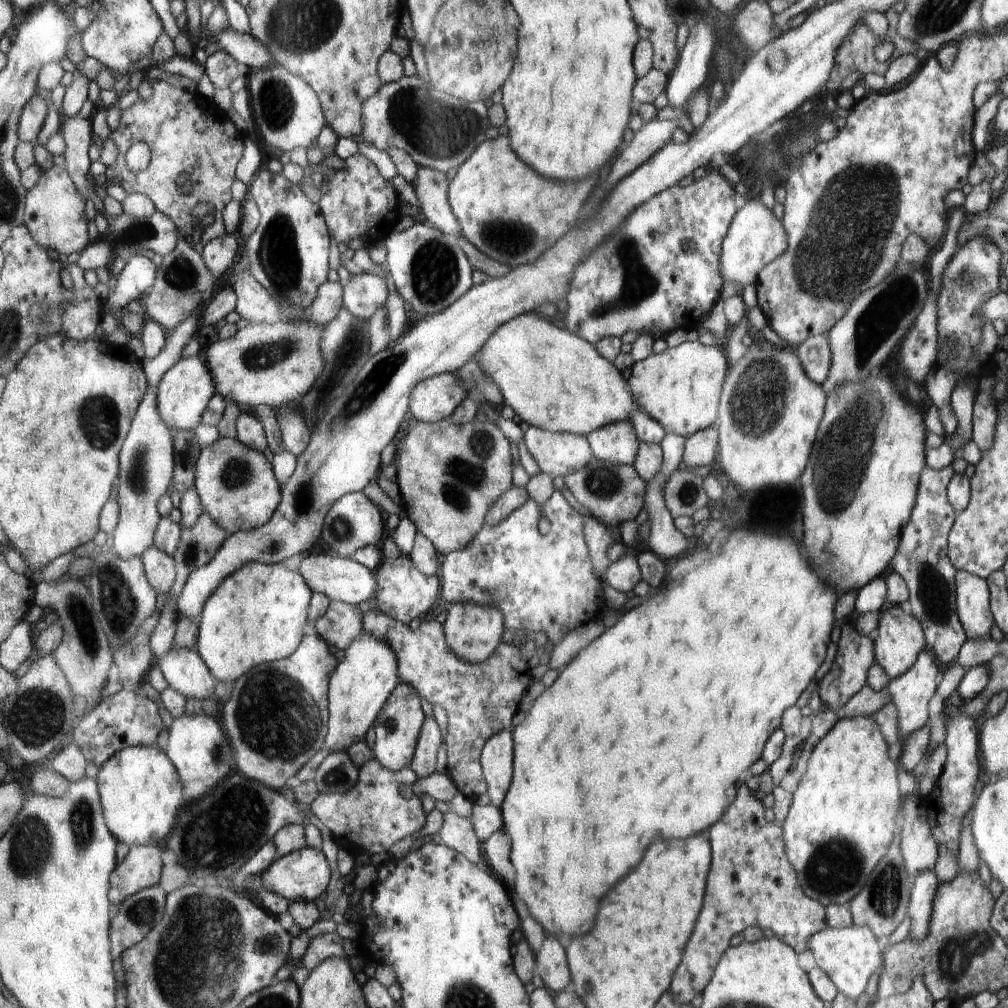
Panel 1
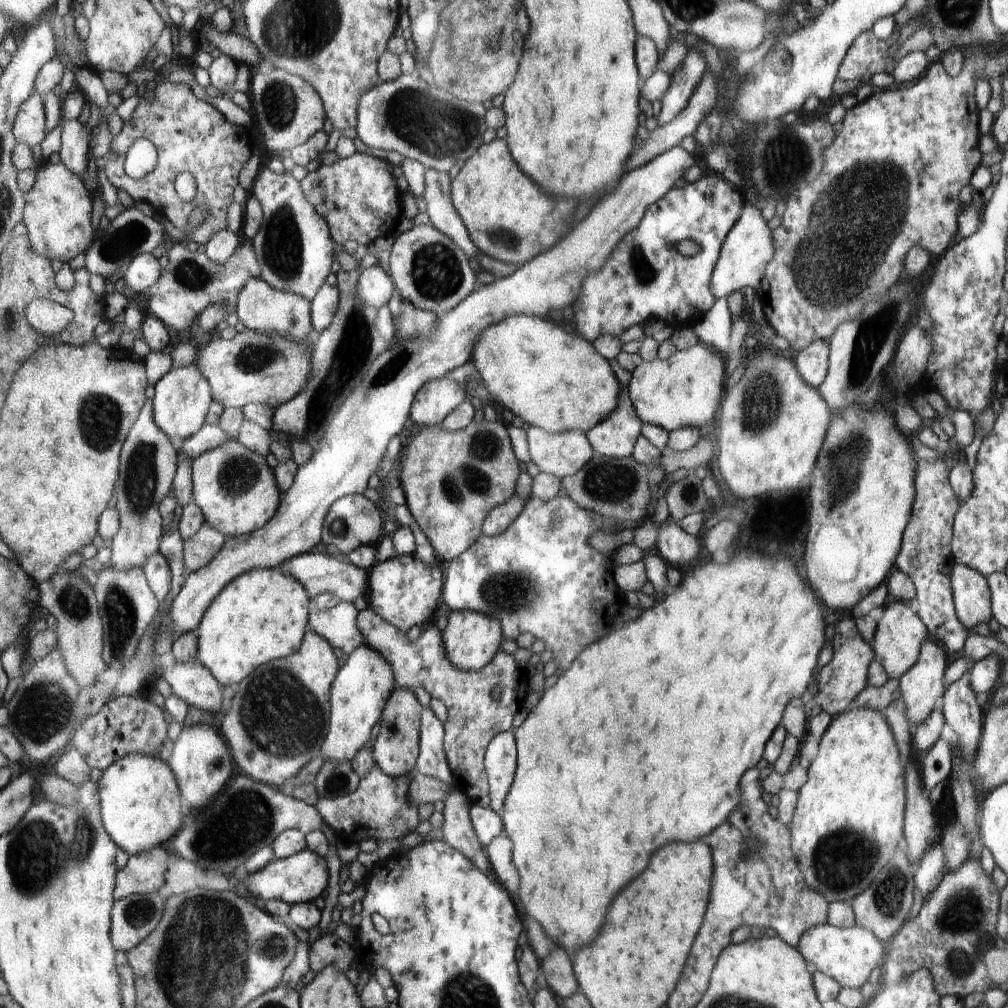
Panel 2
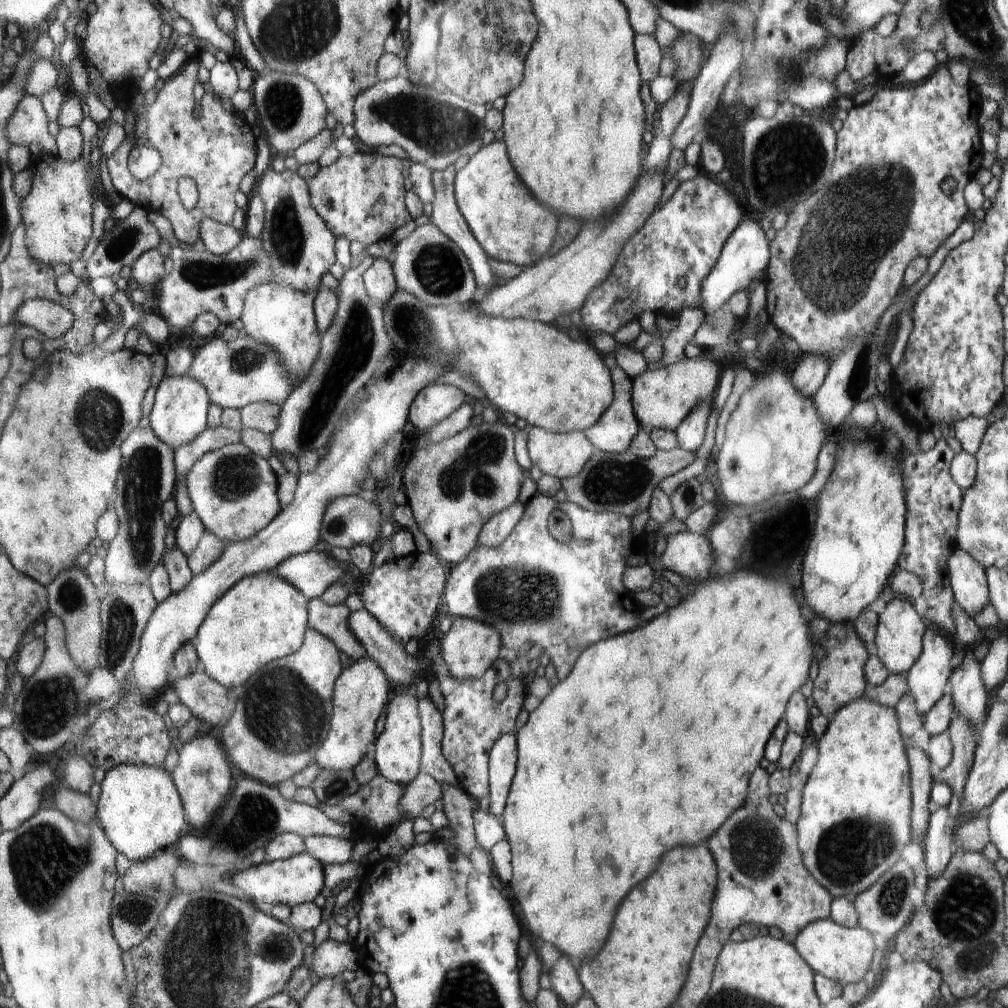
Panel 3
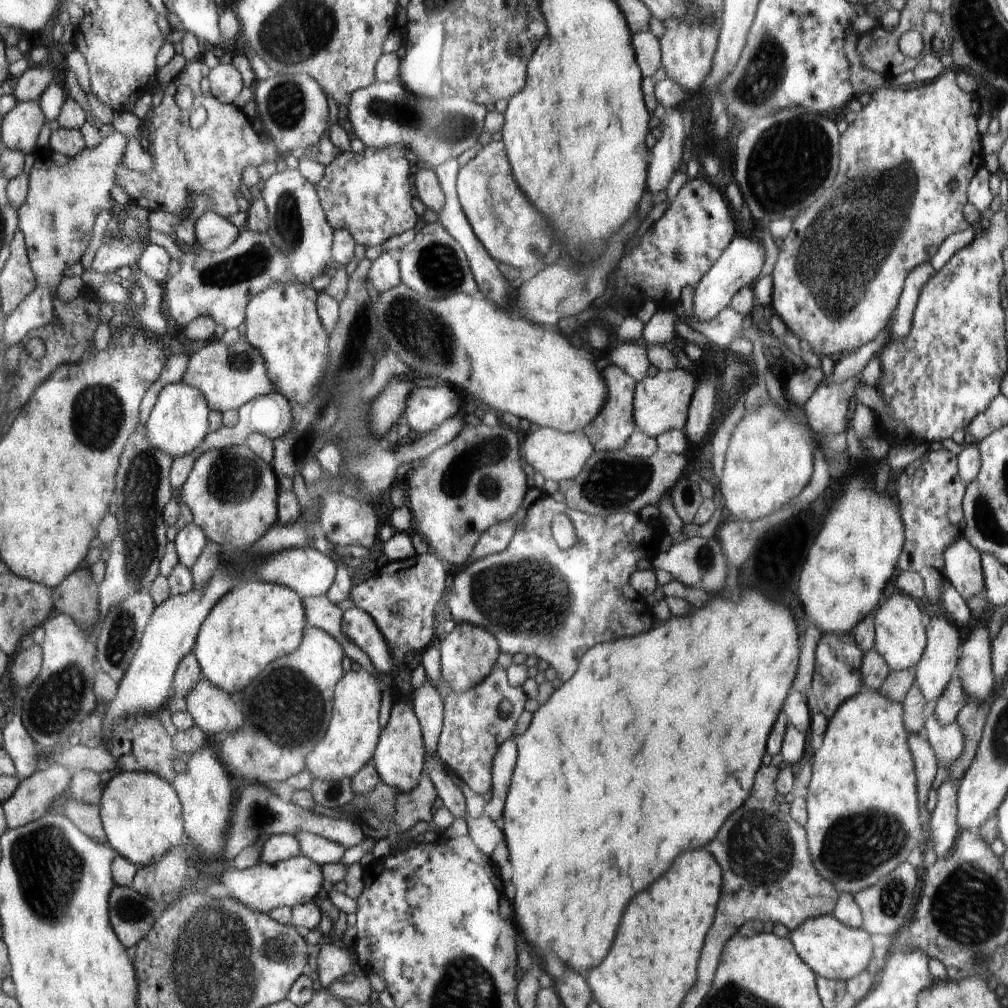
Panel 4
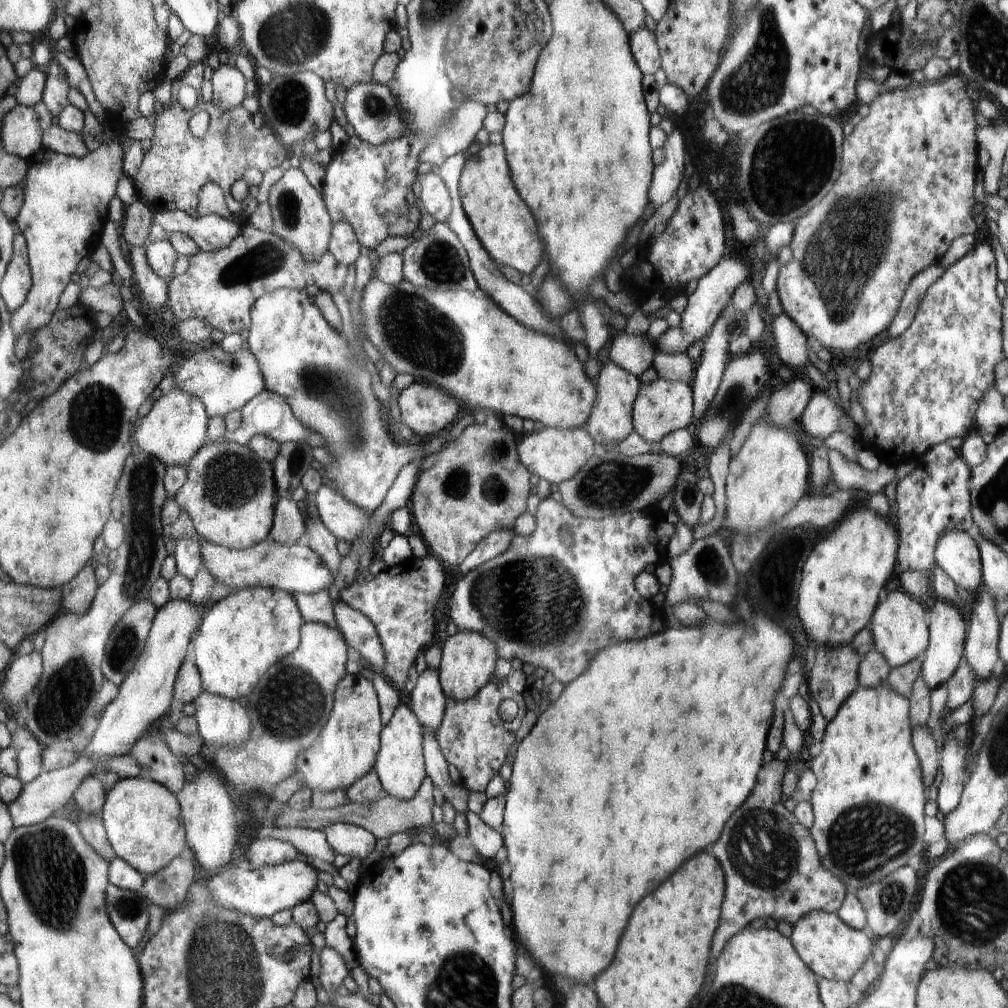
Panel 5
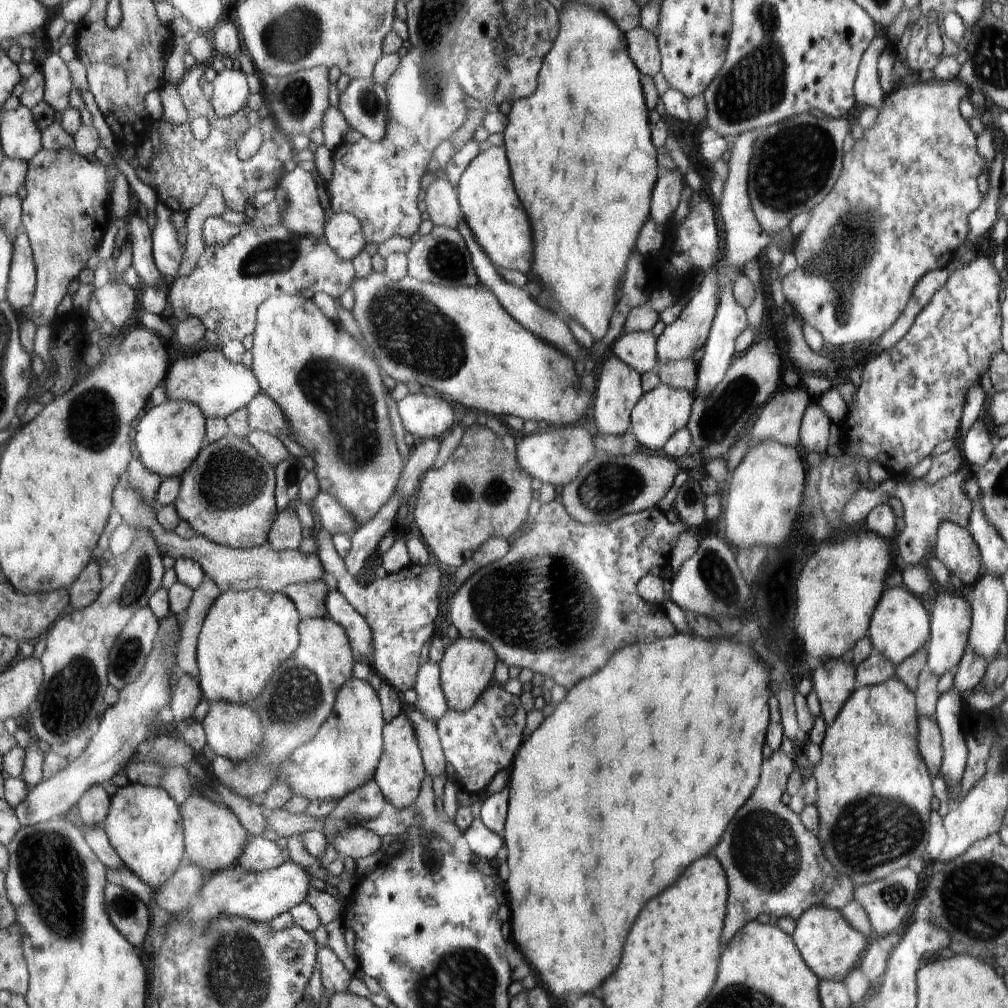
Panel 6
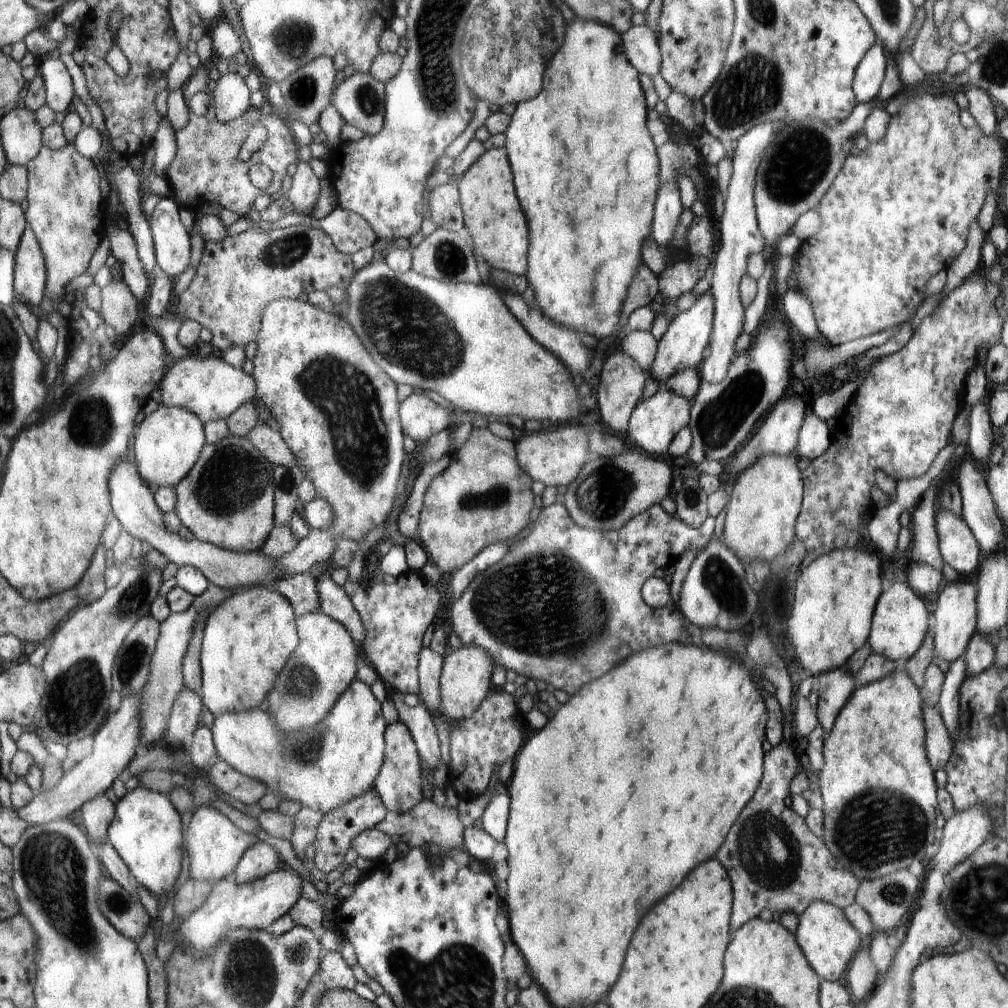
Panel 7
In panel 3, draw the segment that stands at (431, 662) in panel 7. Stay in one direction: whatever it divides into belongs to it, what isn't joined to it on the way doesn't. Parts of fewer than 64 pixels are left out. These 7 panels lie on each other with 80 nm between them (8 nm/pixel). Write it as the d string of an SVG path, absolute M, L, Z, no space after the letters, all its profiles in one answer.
M429 695L420 700L420 721L423 724L423 770L437 782L458 785L455 770L442 756L442 712L436 708Z

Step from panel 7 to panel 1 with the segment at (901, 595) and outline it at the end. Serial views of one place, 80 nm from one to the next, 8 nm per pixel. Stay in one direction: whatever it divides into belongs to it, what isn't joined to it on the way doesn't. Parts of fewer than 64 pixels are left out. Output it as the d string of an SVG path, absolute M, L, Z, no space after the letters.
M894 605L882 614L878 625L879 635L876 639L876 662L886 671L890 680L898 679L906 671L910 670L917 662L918 656L925 649L924 634L920 622L914 618L914 614L906 614L902 606Z

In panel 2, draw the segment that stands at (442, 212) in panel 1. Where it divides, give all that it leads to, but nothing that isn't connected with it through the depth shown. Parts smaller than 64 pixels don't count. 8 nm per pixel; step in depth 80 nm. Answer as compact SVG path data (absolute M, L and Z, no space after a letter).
M427 169L425 172L426 188L424 198L430 222L440 232L447 234L467 255L471 257L472 268L481 272L477 256L479 248L472 242L470 233L466 232L458 212L454 208L451 195L450 173Z

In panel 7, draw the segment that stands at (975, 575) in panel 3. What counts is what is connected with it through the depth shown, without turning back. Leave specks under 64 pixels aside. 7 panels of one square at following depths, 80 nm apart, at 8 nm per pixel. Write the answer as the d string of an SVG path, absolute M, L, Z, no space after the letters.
M940 509L935 515L935 527L943 562L950 564L960 578L972 578L980 562L978 554L981 550L978 550L979 544L966 521L950 509Z

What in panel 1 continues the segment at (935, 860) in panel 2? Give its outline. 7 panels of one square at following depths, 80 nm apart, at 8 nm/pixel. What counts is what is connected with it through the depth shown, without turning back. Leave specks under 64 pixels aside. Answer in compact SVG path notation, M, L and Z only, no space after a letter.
M933 868L915 874L910 911L912 923L908 937L912 935L915 939L921 939L927 933L933 898L939 884Z

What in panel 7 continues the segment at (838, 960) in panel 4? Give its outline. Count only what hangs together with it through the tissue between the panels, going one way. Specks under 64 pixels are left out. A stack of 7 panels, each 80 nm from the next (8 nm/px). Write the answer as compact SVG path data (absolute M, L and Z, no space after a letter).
M815 900L806 911L799 916L796 937L808 964L818 976L827 981L838 981L848 970L851 960L860 952L860 934L854 925L844 916L845 912L828 901Z

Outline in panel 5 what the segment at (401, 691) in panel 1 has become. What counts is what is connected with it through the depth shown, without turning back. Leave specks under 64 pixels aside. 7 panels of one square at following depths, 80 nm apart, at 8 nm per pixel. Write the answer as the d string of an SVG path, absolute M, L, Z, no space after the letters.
M401 704L390 722L383 727L381 746L374 770L383 786L384 794L391 794L401 801L415 798L427 778L422 760L423 728L418 724L418 717L412 714L408 706Z

